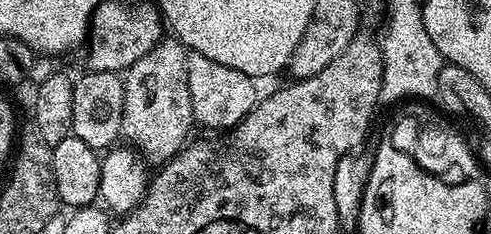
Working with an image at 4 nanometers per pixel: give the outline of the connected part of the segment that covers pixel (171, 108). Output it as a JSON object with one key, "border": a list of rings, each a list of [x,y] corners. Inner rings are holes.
{"border":[[[165,37],[141,60],[127,68],[123,75],[125,112],[122,113],[120,134],[155,165],[165,163],[186,146],[187,135],[195,123],[189,90],[188,54],[178,39]]]}

